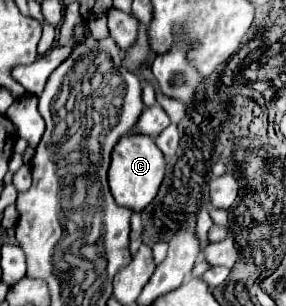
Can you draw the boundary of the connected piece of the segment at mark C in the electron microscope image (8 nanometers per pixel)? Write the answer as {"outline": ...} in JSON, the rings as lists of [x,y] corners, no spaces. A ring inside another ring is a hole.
{"outline":[[[129,132],[115,144],[115,148],[111,152],[111,166],[107,172],[107,180],[109,180],[111,194],[119,206],[131,208],[133,212],[143,210],[155,198],[155,194],[161,186],[163,174],[165,174],[165,158],[157,150],[153,138],[149,138],[145,134]]]}

